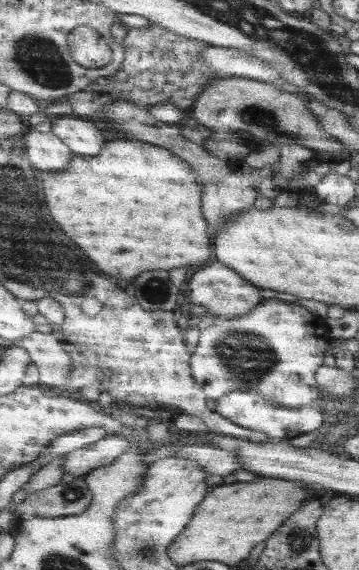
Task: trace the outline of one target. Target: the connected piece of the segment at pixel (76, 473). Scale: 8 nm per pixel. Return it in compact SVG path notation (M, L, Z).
M110 433L106 439L66 455L64 471L76 479L80 479L80 477L86 479L92 471L112 465L130 447L132 447L132 441L128 437L118 435L118 433Z

